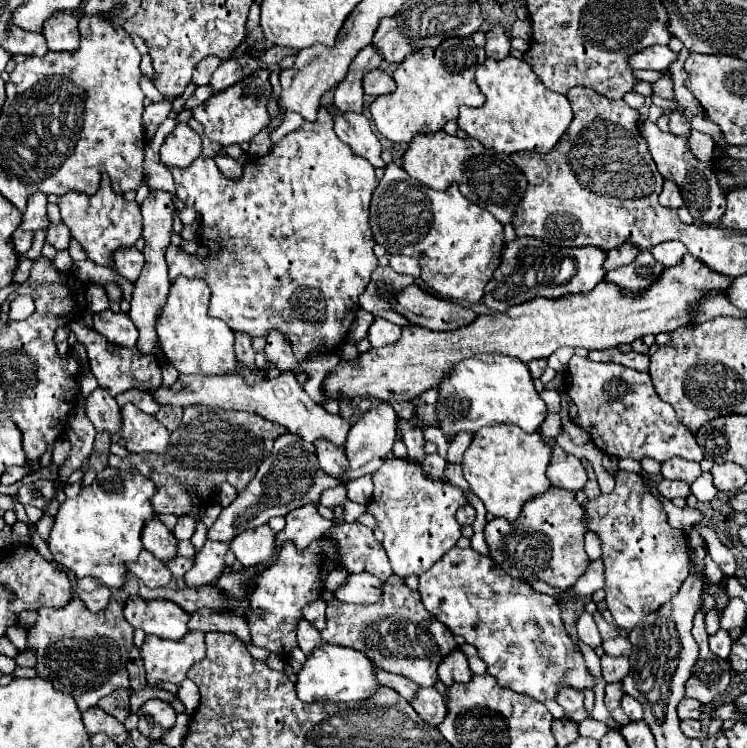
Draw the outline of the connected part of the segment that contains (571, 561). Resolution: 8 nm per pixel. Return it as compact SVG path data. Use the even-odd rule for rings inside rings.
M549 487L543 495L525 503L521 515L509 525L509 529L505 529L505 519L495 517L485 525L483 533L489 557L515 579L539 579L567 591L589 567L589 557L583 549L583 509L575 501L575 495L565 489Z

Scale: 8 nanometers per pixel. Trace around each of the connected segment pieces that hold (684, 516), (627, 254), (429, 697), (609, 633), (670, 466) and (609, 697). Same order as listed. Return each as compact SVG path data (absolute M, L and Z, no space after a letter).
M657 495L657 497L659 497L659 501L663 503L663 507L665 507L667 515L669 515L669 525L671 525L673 529L681 529L683 533L689 533L691 527L703 519L703 515L701 515L697 509L689 509L689 507L679 509L679 507L675 507L671 501L665 501L661 495Z
M629 243L619 245L617 249L611 249L607 255L607 261L605 261L605 271L633 263L633 259L639 255L639 251L641 249L633 249L633 245L629 245Z
M421 687L411 705L423 717L423 721L433 727L437 727L445 719L445 703L435 687Z
M599 611L593 615L593 619L595 619L597 627L599 627L599 633L601 633L603 641L605 641L605 639L611 639L611 637L617 637L617 635L619 635L619 633L617 633L617 627L615 627L615 625L611 625L611 623L607 623L607 621L601 617L601 613L599 613Z
M673 457L673 459L663 463L661 473L663 473L665 479L685 481L685 483L691 485L701 475L701 467L699 467L697 461L685 461L683 457Z
M621 683L607 685L607 687L605 687L605 705L607 705L607 709L611 711L611 709L619 707L619 703L621 703L621 697L623 697L623 695L625 695L625 693L623 693Z

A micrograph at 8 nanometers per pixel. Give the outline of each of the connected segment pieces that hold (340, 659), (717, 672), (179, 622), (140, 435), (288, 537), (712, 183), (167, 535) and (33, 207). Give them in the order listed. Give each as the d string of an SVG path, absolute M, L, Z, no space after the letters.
M323 643L317 649L313 649L313 653L307 657L305 665L297 673L297 683L295 683L297 697L305 703L361 701L365 697L371 697L377 691L377 687L379 683L373 673L373 663L361 651L329 643Z
M705 591L701 593L701 607L693 619L693 637L699 645L701 655L693 667L693 675L685 683L685 697L693 697L703 705L707 705L727 689L731 679L731 665L729 661L715 657L707 645L703 599L705 599Z
M129 597L125 603L125 619L147 635L179 641L187 633L189 613L181 611L179 605L169 599L147 601L143 597Z
M135 405L121 407L121 429L113 441L123 441L129 453L165 453L169 445L169 431L155 419L155 415L141 413Z
M303 505L299 509L293 509L287 517L285 517L287 525L283 531L275 533L277 537L277 553L281 549L281 545L285 545L287 541L295 545L295 549L305 549L311 541L321 539L323 533L333 525L333 521L323 519L317 513L315 505Z
M641 121L639 131L645 137L649 153L653 157L659 173L663 175L663 179L673 179L679 185L683 201L689 207L695 223L703 223L703 225L717 223L725 211L725 197L717 185L717 177L713 175L713 163L709 163L709 161L705 163L705 161L699 161L697 157L693 157L693 153L689 151L687 137L663 133L653 121Z
M159 519L145 523L145 531L141 531L141 541L143 547L161 561L167 561L177 555L177 539Z
M33 193L27 201L27 211L23 213L23 221L21 221L21 229L23 231L39 231L45 229L49 225L47 213L45 213L45 205L47 205L47 197L43 193Z

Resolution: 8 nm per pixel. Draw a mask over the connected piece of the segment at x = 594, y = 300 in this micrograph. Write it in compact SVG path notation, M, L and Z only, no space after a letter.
M685 255L683 261L675 267L667 267L663 275L657 279L655 285L649 287L649 291L643 293L639 299L629 299L623 297L623 293L605 281L601 281L593 291L581 293L581 295L565 295L559 299L545 299L537 297L533 301L513 305L505 313L487 313L479 315L473 323L455 329L455 331L429 331L419 325L409 325L401 329L401 337L393 345L385 345L381 349L369 349L361 353L353 361L341 361L333 371L329 371L323 379L321 391L327 399L343 399L347 397L349 401L359 399L359 397L373 397L379 401L413 401L419 393L427 389L435 389L439 381L445 377L445 373L457 363L467 357L479 355L479 353L501 353L509 357L517 357L523 363L529 363L533 359L549 357L553 351L559 347L585 347L585 349L609 349L609 347L619 347L623 343L633 343L635 339L641 339L645 335L657 335L663 331L675 331L677 327L689 325L691 313L685 309L687 305L693 305L693 301L699 301L709 289L723 289L727 291L727 285L731 285L731 279L711 271L705 263L697 261L691 255Z

